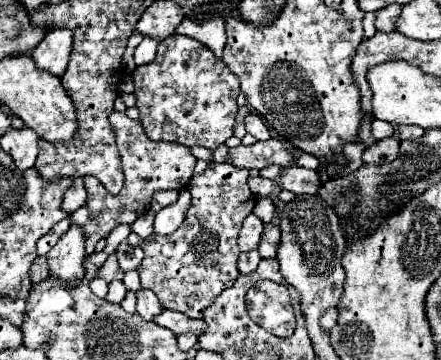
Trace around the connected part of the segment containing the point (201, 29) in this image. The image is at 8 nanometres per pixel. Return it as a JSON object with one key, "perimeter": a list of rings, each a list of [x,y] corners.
{"perimeter":[[[184,18],[182,24],[178,24],[176,34],[186,34],[214,50],[214,54],[220,58],[224,44],[226,44],[226,32],[224,32],[224,20],[222,18],[210,18],[200,22],[194,22],[190,18]]]}

